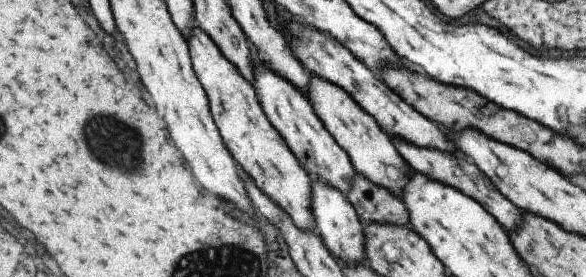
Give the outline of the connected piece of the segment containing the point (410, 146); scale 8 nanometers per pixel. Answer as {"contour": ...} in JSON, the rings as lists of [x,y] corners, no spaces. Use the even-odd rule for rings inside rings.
{"contour":[[[391,137],[390,141],[394,144],[399,156],[410,166],[411,170],[425,175],[427,178],[440,182],[445,186],[453,187],[461,194],[473,198],[477,204],[481,204],[485,208],[487,214],[491,214],[507,232],[513,232],[519,222],[521,222],[521,210],[517,210],[511,202],[507,202],[497,190],[495,186],[485,178],[484,174],[479,172],[475,164],[471,164],[465,156],[455,156],[453,153],[441,152],[435,149],[426,149],[416,147],[413,143],[406,143],[403,139]]]}

